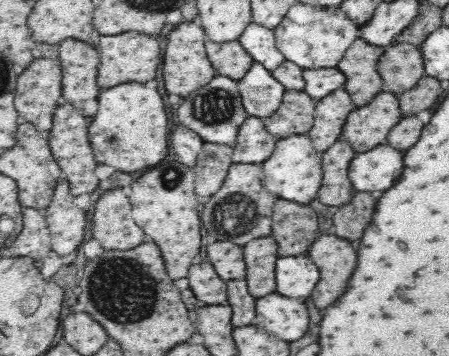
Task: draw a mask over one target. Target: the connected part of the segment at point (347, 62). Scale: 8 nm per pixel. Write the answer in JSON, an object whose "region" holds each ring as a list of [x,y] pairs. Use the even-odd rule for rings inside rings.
{"region":[[[356,39],[338,63],[338,69],[346,75],[346,91],[354,105],[362,107],[382,91],[382,79],[376,71],[376,63],[384,52],[385,46],[374,47]]]}

